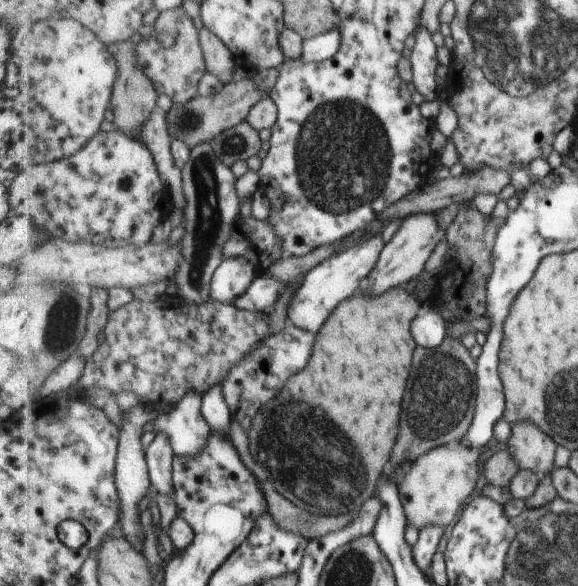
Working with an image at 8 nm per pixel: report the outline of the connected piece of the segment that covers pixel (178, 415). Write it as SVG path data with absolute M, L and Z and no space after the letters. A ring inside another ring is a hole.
M191 390L174 412L161 413L153 422L154 432L169 434L177 455L185 457L200 454L214 434L203 413L203 394L197 390Z

